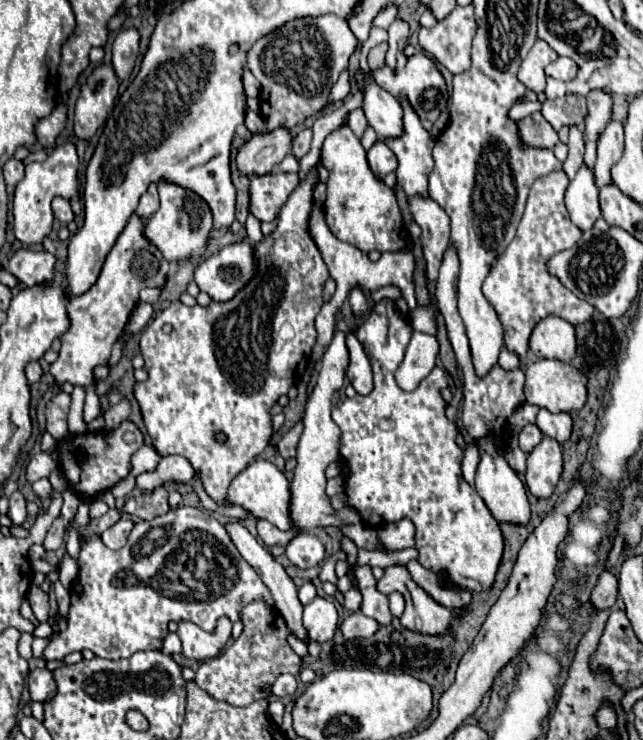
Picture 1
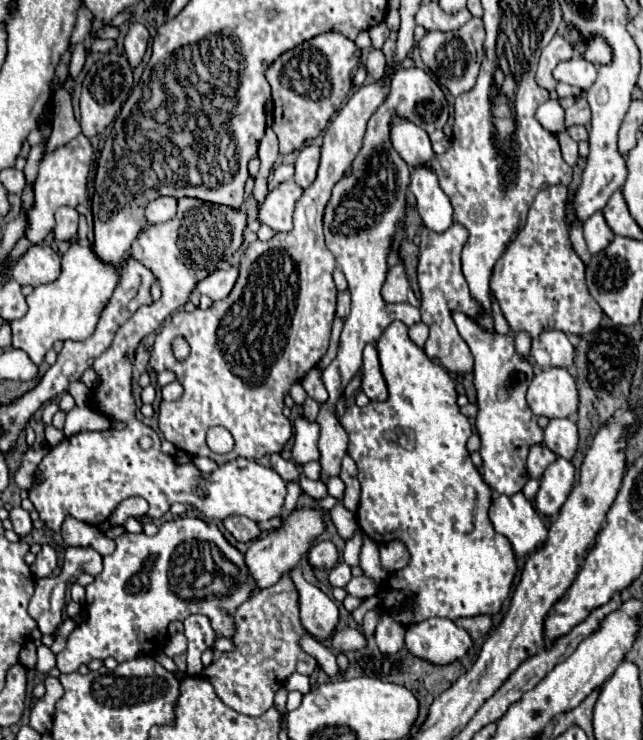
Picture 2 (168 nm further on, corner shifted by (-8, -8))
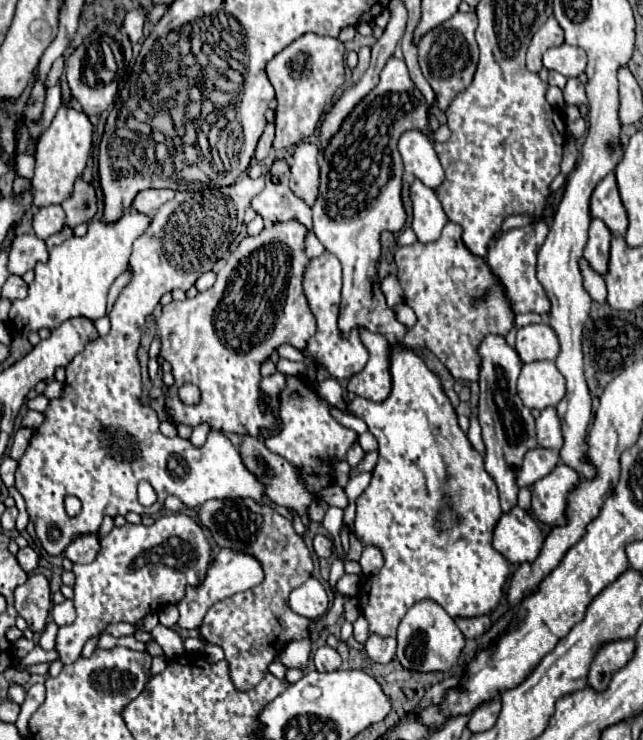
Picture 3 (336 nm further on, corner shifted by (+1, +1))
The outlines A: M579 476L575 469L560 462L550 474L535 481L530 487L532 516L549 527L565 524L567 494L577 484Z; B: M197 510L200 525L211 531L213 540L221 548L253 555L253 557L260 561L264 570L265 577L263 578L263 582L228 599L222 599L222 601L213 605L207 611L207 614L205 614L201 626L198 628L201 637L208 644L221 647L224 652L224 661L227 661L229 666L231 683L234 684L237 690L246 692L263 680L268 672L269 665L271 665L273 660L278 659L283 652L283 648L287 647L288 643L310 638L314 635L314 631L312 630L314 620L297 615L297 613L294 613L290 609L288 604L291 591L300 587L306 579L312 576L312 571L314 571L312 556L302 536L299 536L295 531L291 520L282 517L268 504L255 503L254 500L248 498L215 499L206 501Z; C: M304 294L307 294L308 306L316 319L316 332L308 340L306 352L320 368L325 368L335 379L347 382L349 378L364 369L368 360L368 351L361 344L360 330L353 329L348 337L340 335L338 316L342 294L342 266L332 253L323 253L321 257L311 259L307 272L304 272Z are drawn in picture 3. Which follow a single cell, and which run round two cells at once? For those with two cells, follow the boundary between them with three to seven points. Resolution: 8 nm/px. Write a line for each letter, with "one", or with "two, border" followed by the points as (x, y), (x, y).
A: one
B: one
C: one

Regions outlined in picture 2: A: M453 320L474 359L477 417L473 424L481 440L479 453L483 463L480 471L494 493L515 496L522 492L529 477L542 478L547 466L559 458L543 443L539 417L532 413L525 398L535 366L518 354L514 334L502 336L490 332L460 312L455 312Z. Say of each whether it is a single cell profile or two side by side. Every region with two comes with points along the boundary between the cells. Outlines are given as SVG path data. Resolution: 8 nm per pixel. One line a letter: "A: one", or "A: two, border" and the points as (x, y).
A: two, border (542, 443), (536, 443), (528, 450), (525, 467), (529, 476)

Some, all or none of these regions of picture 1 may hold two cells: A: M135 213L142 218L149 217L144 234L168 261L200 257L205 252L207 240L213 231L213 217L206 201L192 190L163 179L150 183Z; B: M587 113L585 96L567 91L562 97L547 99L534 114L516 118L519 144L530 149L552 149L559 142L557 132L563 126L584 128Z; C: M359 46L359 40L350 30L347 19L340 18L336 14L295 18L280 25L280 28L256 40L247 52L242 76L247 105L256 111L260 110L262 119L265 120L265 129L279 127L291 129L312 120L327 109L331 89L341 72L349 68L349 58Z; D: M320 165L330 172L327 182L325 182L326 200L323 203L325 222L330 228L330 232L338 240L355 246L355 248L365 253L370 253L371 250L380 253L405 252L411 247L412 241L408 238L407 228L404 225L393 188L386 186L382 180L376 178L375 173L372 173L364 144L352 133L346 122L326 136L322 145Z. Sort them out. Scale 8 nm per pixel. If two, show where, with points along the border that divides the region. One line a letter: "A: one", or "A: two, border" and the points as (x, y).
A: two, border (157, 183), (156, 189), (159, 205), (151, 217)
B: two, border (539, 108), (545, 121), (556, 133)
C: two, border (245, 67), (260, 85), (258, 92), (259, 109)
D: one

